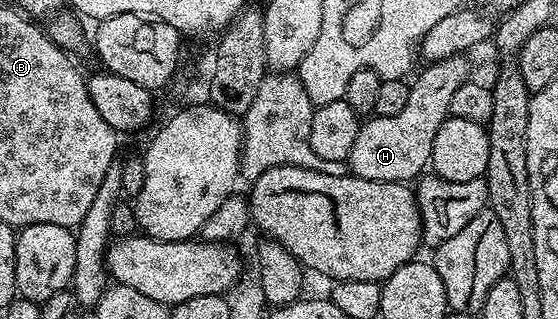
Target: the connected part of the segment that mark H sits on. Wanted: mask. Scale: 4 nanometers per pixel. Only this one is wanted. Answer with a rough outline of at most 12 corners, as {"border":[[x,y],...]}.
{"border":[[460,55],[424,64],[405,111],[360,124],[354,176],[411,183],[430,166]]}

